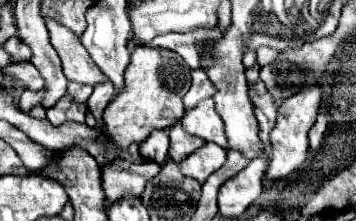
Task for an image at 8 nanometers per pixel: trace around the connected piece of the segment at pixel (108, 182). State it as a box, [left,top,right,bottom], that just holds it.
[102,159,158,205]

